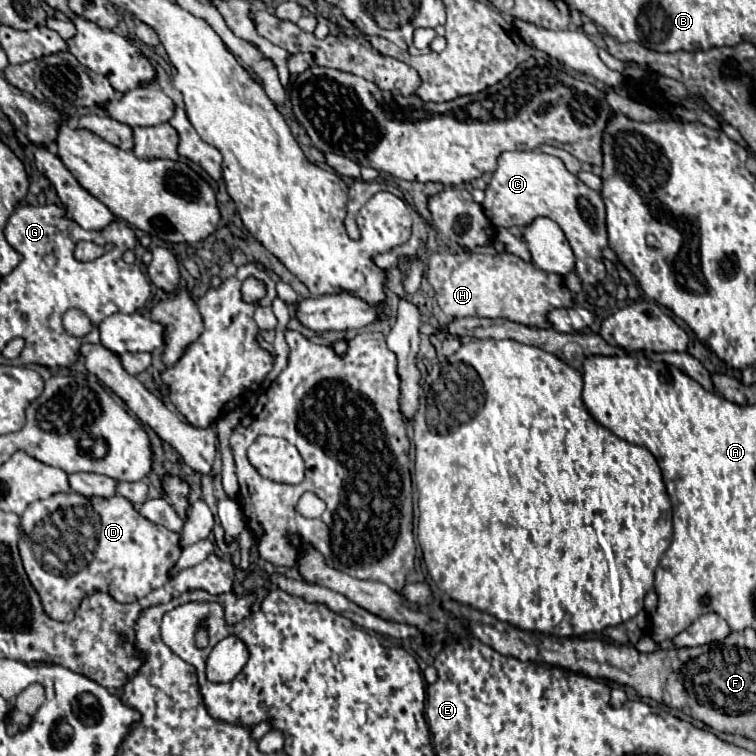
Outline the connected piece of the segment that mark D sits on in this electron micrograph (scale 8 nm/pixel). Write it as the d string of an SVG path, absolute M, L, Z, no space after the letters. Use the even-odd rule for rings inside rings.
M65 492L65 506L61 506L59 510L49 510L43 502L29 504L25 514L21 516L19 552L23 558L25 572L33 588L41 596L47 616L61 622L69 622L77 606L81 604L81 600L89 594L107 592L117 602L135 602L147 596L153 588L163 586L169 580L169 568L177 562L181 554L181 548L177 542L179 542L179 534L143 518L133 508L133 504L123 496L85 498L77 492ZM57 526L59 528L69 526L69 528L63 532Z

